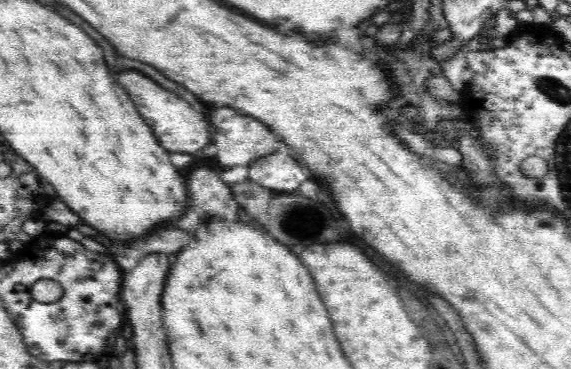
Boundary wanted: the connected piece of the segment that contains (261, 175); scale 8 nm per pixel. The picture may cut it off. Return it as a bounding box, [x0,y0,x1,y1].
[249,153,309,190]

